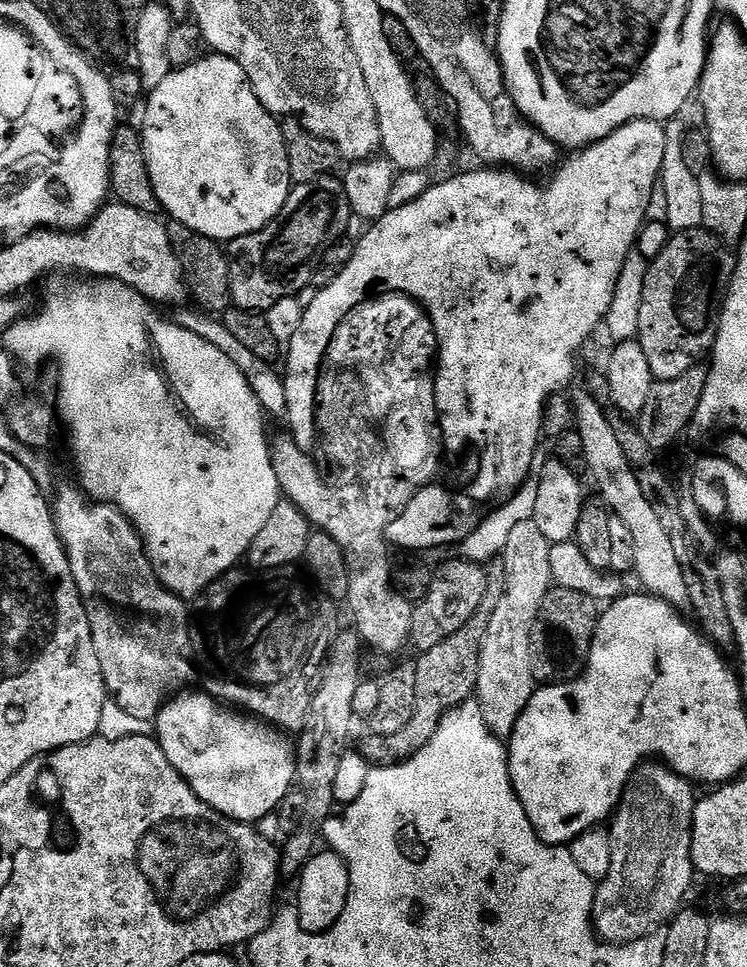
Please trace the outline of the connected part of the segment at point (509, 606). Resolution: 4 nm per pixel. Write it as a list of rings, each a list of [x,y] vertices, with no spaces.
[[[530,519],[521,522],[514,527],[510,538],[506,538],[506,546],[502,553],[504,560],[504,593],[496,604],[488,624],[483,625],[484,636],[480,639],[480,657],[478,658],[478,678],[474,699],[480,705],[482,718],[486,718],[486,726],[490,726],[492,735],[497,738],[511,737],[516,729],[516,723],[521,714],[526,710],[533,692],[536,691],[537,681],[532,679],[534,667],[534,629],[536,619],[540,613],[542,602],[546,594],[553,587],[550,570],[550,550],[552,545],[548,543],[546,534],[538,530],[535,520]]]

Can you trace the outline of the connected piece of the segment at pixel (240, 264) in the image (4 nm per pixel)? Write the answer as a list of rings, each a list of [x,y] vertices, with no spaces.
[[[336,178],[293,187],[276,219],[254,234],[226,244],[232,304],[247,312],[265,314],[280,299],[300,294],[312,283],[314,265],[348,228],[350,209],[343,183]]]

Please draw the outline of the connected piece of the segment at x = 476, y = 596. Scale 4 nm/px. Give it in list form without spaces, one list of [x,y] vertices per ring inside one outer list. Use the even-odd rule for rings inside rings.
[[[453,558],[444,564],[440,572],[444,577],[433,579],[430,590],[412,610],[411,643],[416,643],[417,653],[428,652],[434,646],[446,642],[450,634],[458,634],[458,630],[469,627],[476,616],[476,611],[484,604],[484,595],[488,592],[488,576],[485,569],[471,560]]]

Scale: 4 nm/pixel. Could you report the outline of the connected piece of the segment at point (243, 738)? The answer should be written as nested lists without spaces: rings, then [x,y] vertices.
[[[192,691],[171,697],[154,721],[155,739],[160,741],[160,748],[174,766],[174,770],[182,774],[182,778],[194,790],[199,800],[231,820],[252,824],[263,816],[275,813],[280,808],[279,804],[287,798],[288,791],[291,788],[293,791],[294,788],[296,753],[293,745],[288,745],[283,740],[285,737],[275,727],[259,719],[249,718],[239,711],[229,710],[223,703],[217,702],[203,691]]]

